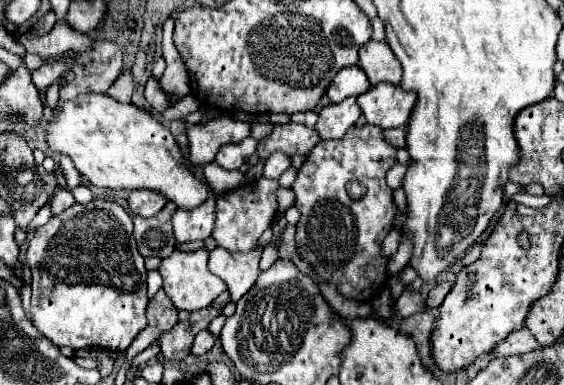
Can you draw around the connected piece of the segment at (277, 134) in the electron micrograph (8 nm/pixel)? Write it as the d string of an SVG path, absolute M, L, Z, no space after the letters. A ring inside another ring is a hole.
M272 124L272 132L258 142L258 156L264 162L274 152L284 152L288 156L308 154L318 140L318 132L304 124Z

